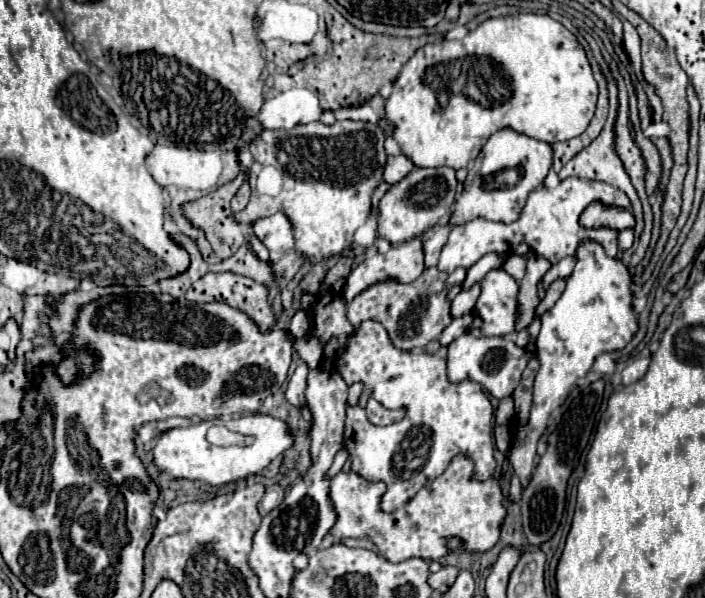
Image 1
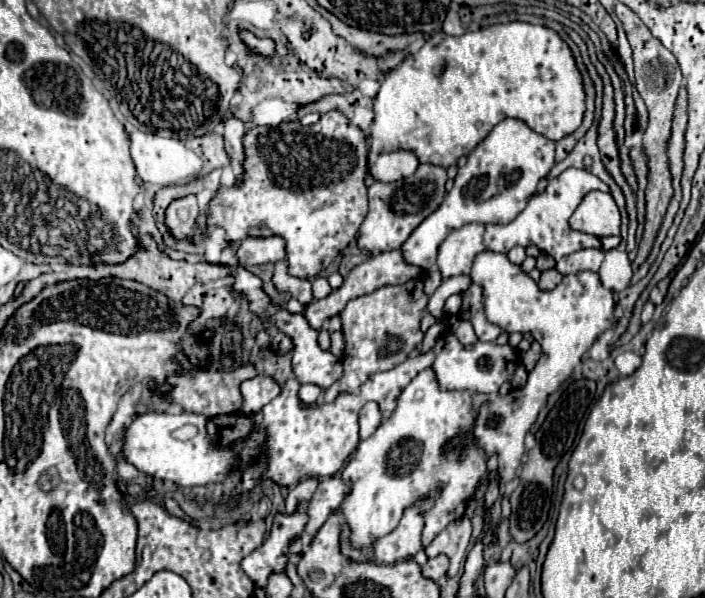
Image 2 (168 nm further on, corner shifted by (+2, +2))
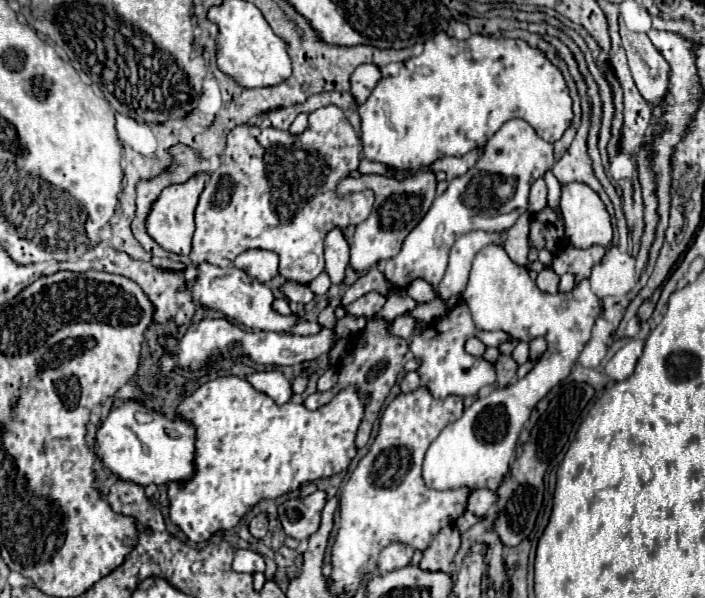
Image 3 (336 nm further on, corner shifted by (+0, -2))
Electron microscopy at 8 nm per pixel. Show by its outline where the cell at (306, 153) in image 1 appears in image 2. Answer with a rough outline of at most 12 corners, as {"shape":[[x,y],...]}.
{"shape":[[330,110],[256,126],[204,212],[314,278],[368,212],[366,134]]}

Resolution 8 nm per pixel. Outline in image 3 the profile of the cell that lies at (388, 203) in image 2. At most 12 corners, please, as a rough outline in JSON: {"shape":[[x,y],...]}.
{"shape":[[434,172],[398,182],[368,174],[342,190],[370,188],[372,214],[356,226],[350,266],[366,272],[396,256],[436,200]]}

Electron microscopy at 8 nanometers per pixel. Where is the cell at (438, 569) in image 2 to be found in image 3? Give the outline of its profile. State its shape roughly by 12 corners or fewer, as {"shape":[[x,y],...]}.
{"shape":[[456,526],[442,528],[420,562],[422,570],[448,572],[460,548]]}

